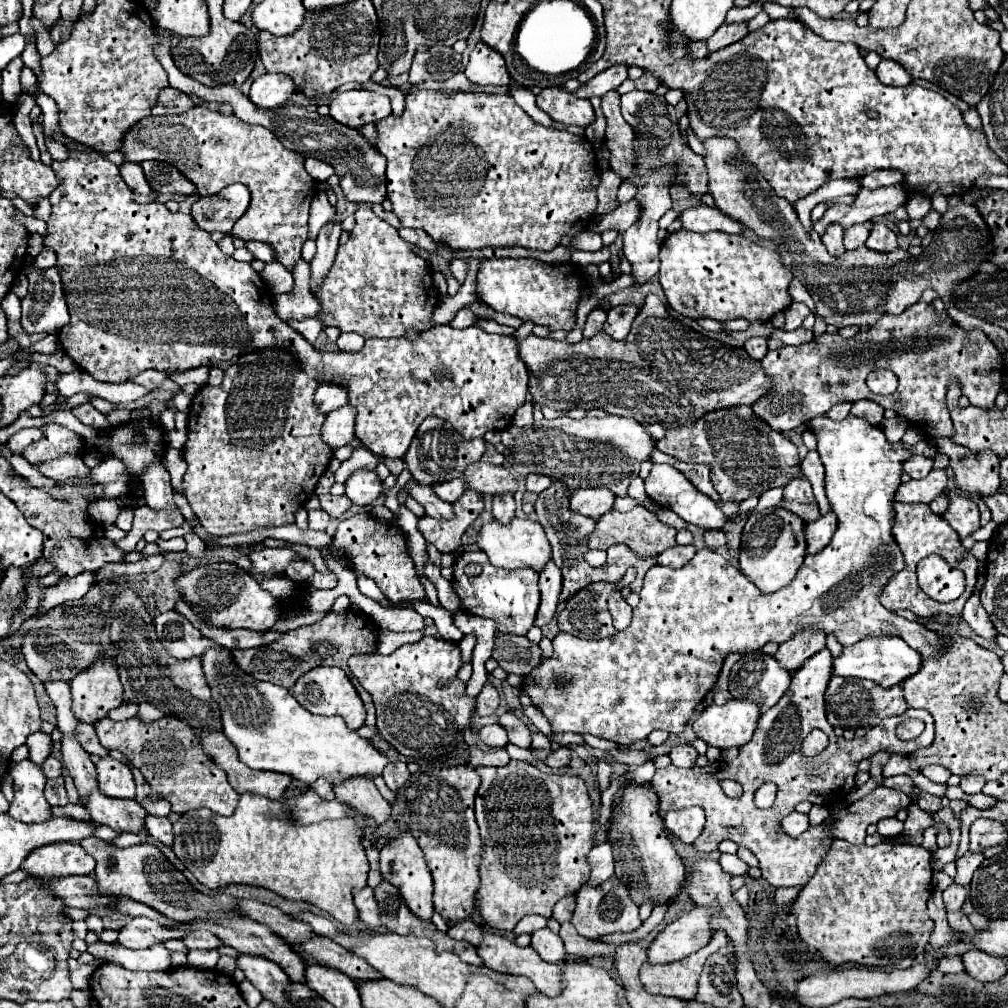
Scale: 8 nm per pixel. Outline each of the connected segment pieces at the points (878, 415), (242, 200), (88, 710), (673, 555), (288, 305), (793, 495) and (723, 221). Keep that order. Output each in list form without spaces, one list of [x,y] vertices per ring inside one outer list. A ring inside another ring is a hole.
[[[856,400],[852,404],[852,414],[858,416],[858,418],[864,418],[866,422],[870,424],[880,424],[882,422],[882,406],[878,406],[876,402],[870,402],[870,400]]]
[[[230,184],[214,196],[200,198],[192,204],[192,218],[206,232],[230,234],[232,226],[250,206],[250,190],[244,184]]]
[[[100,656],[90,664],[86,670],[82,670],[72,682],[72,710],[78,716],[80,722],[94,724],[106,716],[108,710],[118,708],[122,704],[122,684],[118,680],[118,670],[116,664],[110,656]]]
[[[688,544],[688,546],[672,546],[668,548],[666,552],[662,552],[658,556],[658,564],[664,564],[664,566],[672,566],[672,568],[678,568],[678,566],[684,566],[688,560],[694,558],[694,554],[698,552],[698,548],[694,544]]]
[[[294,272],[294,288],[288,294],[274,296],[274,312],[282,320],[302,320],[316,316],[320,312],[320,300],[308,290],[298,292],[298,272]]]
[[[796,476],[794,480],[790,480],[790,484],[784,488],[784,498],[796,502],[814,502],[814,494],[806,476]]]
[[[704,204],[690,206],[678,214],[678,220],[686,230],[692,232],[710,232],[710,230],[722,230],[728,234],[742,234],[742,224],[722,214],[718,208],[710,208]]]

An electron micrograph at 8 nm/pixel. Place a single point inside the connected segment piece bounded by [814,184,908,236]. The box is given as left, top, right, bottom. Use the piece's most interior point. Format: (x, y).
(869, 203)

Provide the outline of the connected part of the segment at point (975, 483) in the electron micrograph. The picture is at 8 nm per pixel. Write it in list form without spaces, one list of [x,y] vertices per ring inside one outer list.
[[[944,438],[934,444],[938,452],[950,456],[950,466],[954,468],[958,488],[976,496],[984,496],[1000,488],[1000,476],[998,476],[1000,458],[994,456],[994,452],[986,450],[964,454],[962,446]]]

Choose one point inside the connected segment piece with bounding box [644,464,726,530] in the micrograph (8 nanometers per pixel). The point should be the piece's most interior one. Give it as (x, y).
(667, 486)

